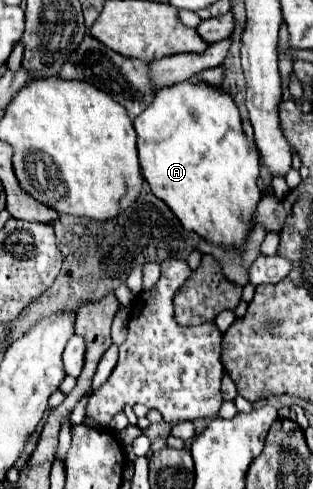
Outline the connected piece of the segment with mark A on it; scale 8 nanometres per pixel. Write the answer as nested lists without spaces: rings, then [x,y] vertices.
[[[180,82],[162,88],[156,94],[152,106],[136,116],[134,128],[138,134],[140,172],[150,184],[154,196],[164,200],[166,206],[174,212],[182,228],[196,232],[210,244],[244,252],[248,236],[254,230],[254,214],[262,198],[262,192],[256,184],[260,174],[260,158],[254,142],[248,142],[242,130],[240,114],[232,96],[208,84]]]

